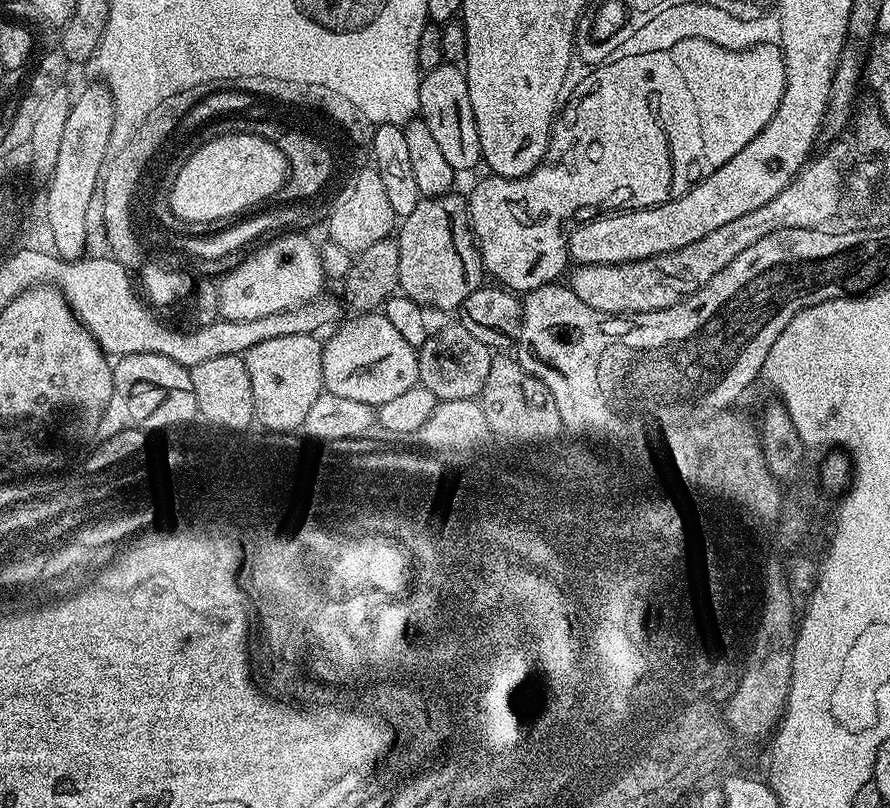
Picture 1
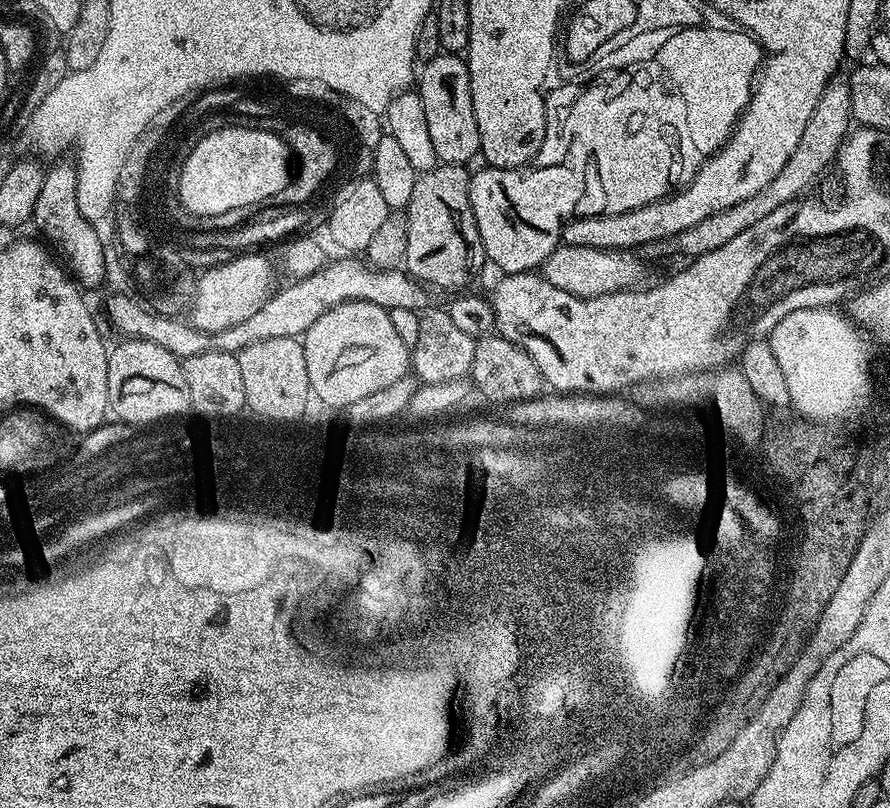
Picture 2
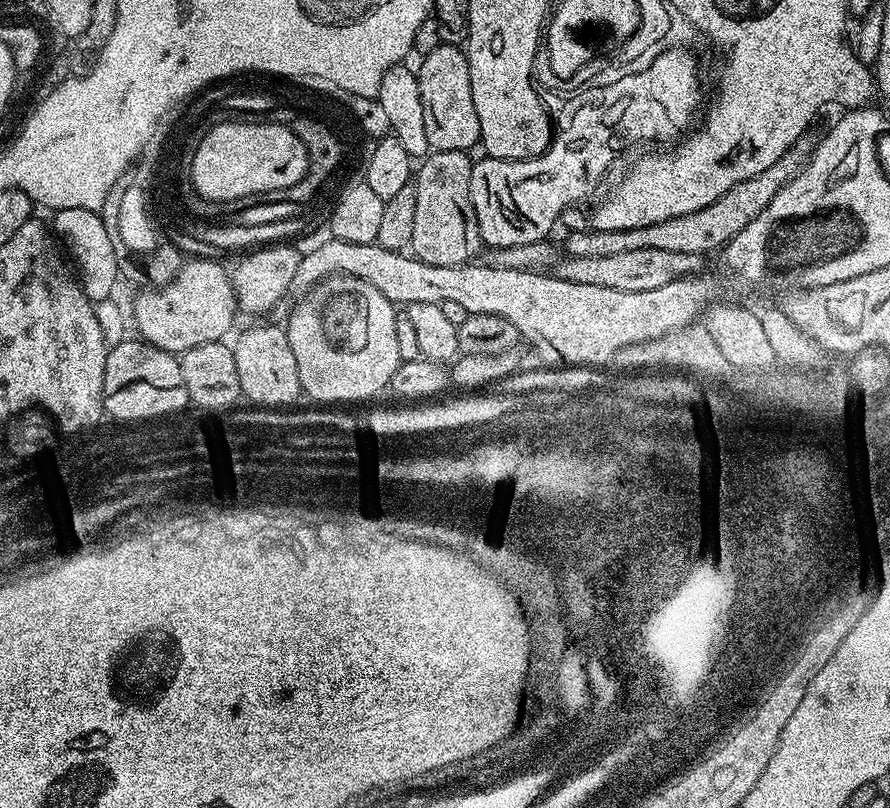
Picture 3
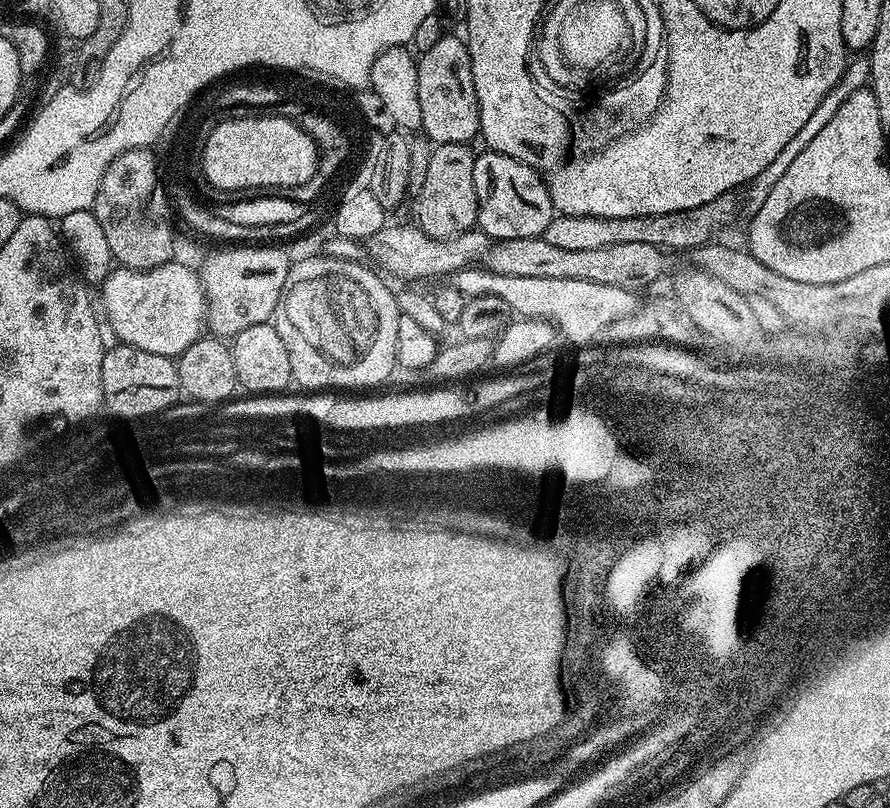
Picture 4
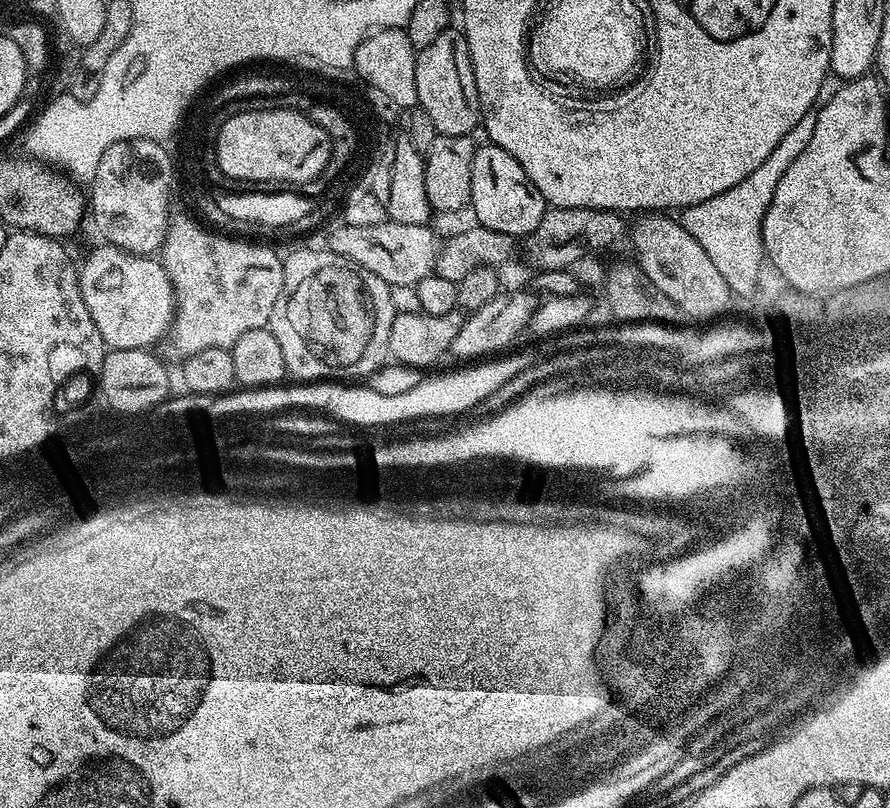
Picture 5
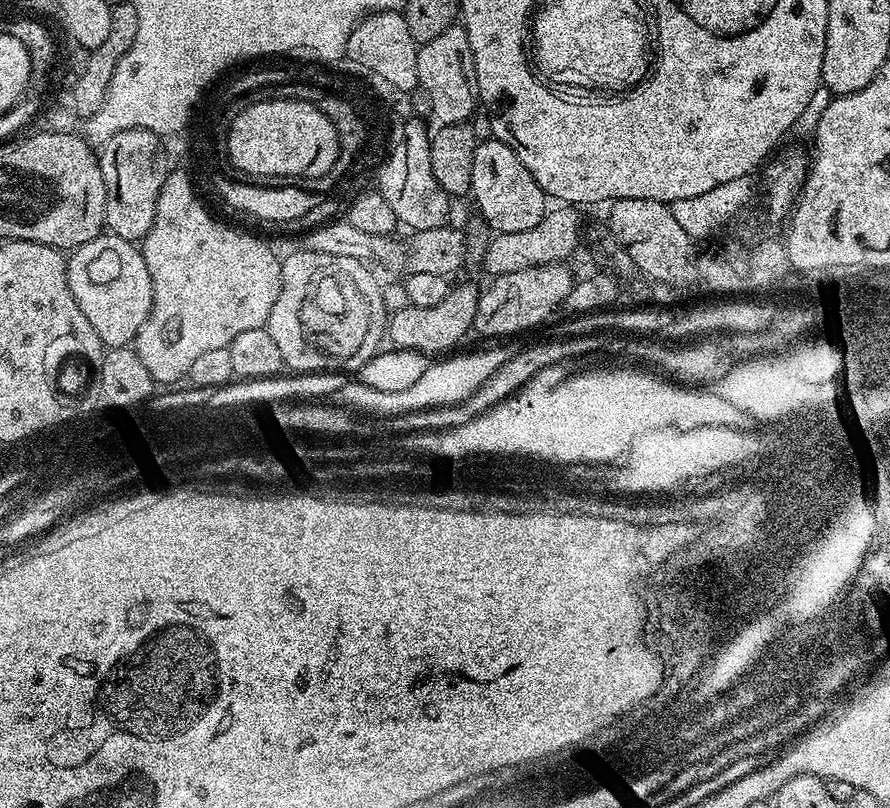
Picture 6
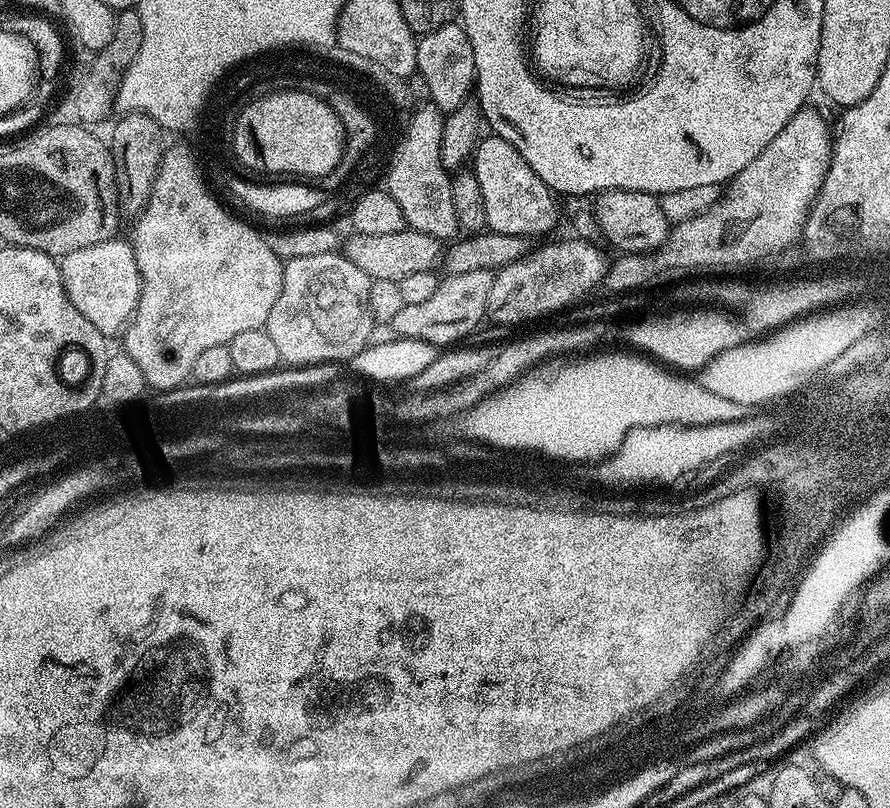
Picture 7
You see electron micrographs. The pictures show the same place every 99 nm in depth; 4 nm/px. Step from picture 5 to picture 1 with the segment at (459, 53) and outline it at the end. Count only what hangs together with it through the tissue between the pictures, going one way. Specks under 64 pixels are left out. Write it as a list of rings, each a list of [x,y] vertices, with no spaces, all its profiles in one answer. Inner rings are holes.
[[[443,63],[434,70],[423,73],[420,82],[419,119],[430,126],[430,135],[442,149],[442,158],[450,162],[457,173],[467,173],[481,157],[480,139],[474,122],[474,110],[470,106],[468,79],[464,76],[463,67]]]

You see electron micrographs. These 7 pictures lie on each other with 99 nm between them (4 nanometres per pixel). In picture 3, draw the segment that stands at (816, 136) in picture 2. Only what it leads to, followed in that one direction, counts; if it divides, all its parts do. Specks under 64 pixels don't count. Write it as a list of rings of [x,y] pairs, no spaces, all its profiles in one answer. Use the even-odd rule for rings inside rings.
[[[808,134],[800,136],[774,166],[754,178],[746,178],[746,182],[738,182],[738,186],[730,186],[722,198],[714,198],[710,206],[702,206],[702,210],[694,210],[694,214],[678,214],[666,222],[656,222],[654,226],[642,226],[638,230],[569,231],[564,240],[565,251],[578,258],[606,258],[630,250],[670,250],[670,254],[698,254],[704,258],[707,252],[716,252],[719,248],[721,251],[737,234],[746,230],[770,202],[774,202],[774,194],[778,194],[782,186],[789,184],[804,169],[814,147],[810,137]]]

